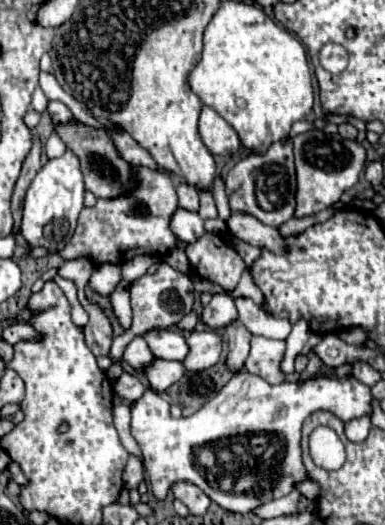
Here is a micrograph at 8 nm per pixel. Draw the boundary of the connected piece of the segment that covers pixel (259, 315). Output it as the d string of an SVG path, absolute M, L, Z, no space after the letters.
M245 296L235 298L235 304L237 304L239 320L245 324L245 328L251 334L259 334L265 338L275 338L275 340L285 340L289 336L291 332L289 320L267 316L251 298L245 298Z

